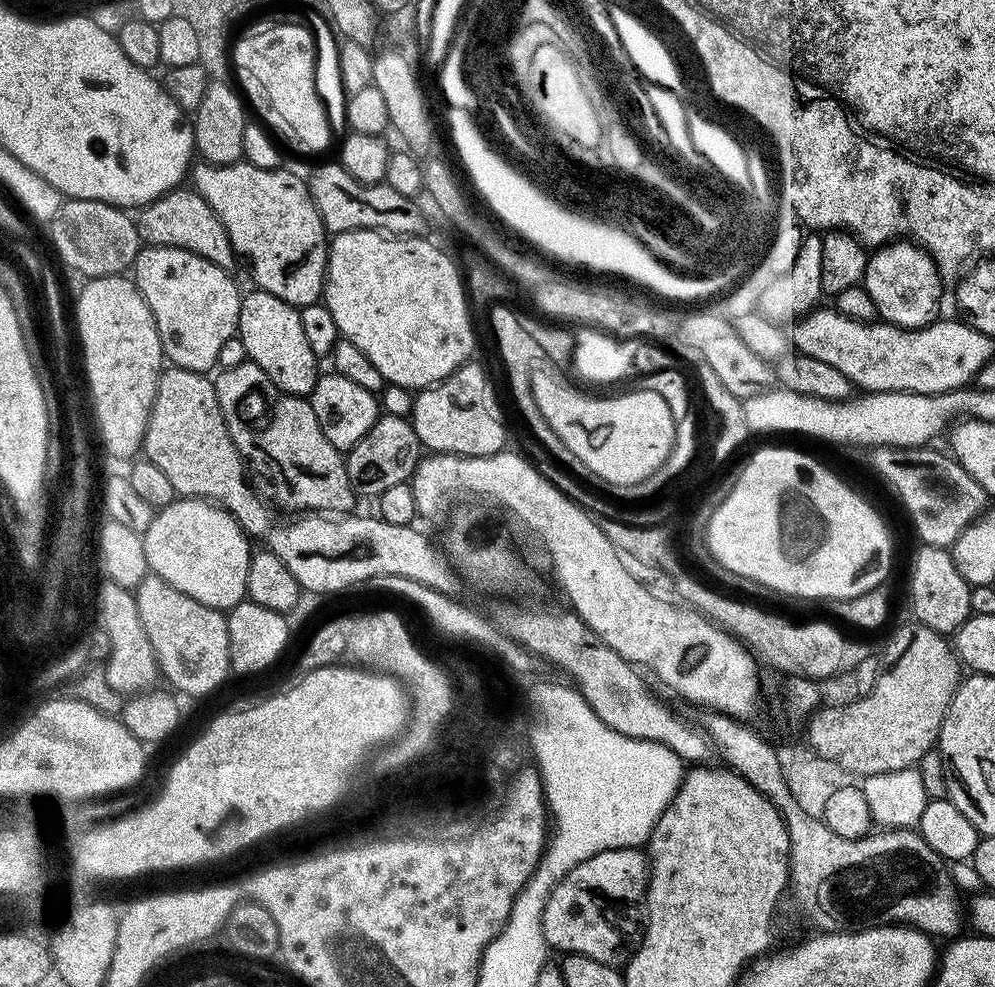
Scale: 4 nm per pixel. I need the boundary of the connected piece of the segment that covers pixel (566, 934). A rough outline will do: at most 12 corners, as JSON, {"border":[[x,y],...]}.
{"border":[[615,848],[574,866],[542,916],[549,949],[625,963],[615,916],[650,860]]}

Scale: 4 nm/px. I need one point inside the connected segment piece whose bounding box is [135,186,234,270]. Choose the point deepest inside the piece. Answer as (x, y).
(181, 219)

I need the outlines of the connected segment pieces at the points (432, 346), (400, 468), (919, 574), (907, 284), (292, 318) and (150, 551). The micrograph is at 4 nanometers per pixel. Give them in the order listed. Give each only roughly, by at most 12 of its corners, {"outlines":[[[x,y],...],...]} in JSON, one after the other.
{"outlines":[[[338,232],[322,303],[385,381],[469,363],[461,269],[416,234]],[[381,414],[347,449],[352,491],[409,483],[422,445],[411,419]],[[924,544],[908,596],[925,628],[955,634],[973,585],[948,548]],[[915,242],[869,255],[862,286],[885,324],[941,315],[940,272]],[[245,291],[236,331],[284,392],[311,397],[318,358],[300,309]],[[177,498],[143,537],[149,569],[221,610],[254,548],[219,504]]]}

